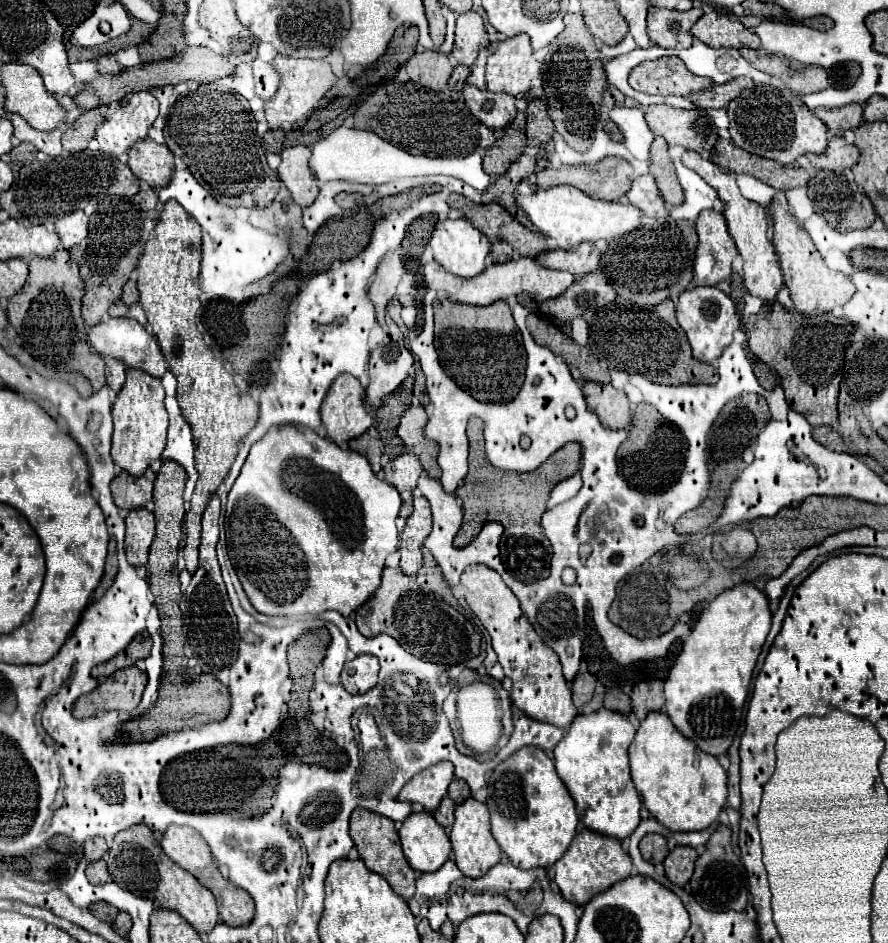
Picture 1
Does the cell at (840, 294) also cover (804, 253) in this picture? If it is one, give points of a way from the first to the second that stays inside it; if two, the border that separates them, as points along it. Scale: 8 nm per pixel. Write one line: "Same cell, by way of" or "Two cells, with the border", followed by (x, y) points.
Same cell, by way of (820, 277)

